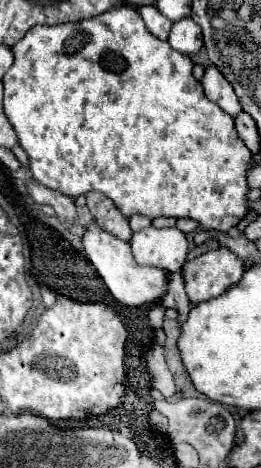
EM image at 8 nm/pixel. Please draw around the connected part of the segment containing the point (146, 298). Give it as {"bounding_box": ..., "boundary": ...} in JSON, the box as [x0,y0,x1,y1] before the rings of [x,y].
{"bounding_box":[82,223,168,307],"boundary":[[[90,223],[84,229],[86,231],[82,235],[82,253],[94,265],[98,275],[106,277],[104,283],[118,303],[128,305],[128,307],[140,307],[140,305],[152,305],[166,295],[166,287],[168,287],[166,271],[148,267],[148,265],[138,265],[132,259],[130,245],[126,241],[118,239],[116,235],[110,235],[108,231],[104,231],[100,225]]]}

